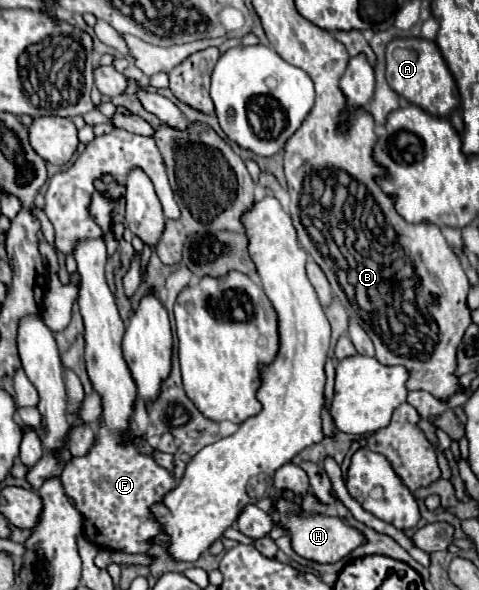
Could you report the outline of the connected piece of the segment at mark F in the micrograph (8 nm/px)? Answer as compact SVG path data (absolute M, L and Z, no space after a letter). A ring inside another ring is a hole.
M101 238L97 240L83 240L75 248L75 260L81 274L81 286L79 286L79 310L85 322L85 366L89 380L93 384L93 390L101 396L101 418L99 418L99 430L95 436L93 448L79 458L71 458L67 466L61 472L61 482L65 488L65 494L73 500L75 508L83 516L83 534L85 538L95 544L97 548L117 550L117 552L129 552L129 554L143 554L151 548L151 540L161 534L161 524L151 514L151 506L161 502L167 492L171 492L177 482L171 472L161 468L153 460L153 448L149 442L141 436L131 438L129 436L129 420L135 414L135 400L137 400L137 386L133 384L133 376L129 372L129 366L121 354L121 338L125 334L123 320L119 316L113 292L109 290L103 274L103 266L107 262L107 250L105 242Z

